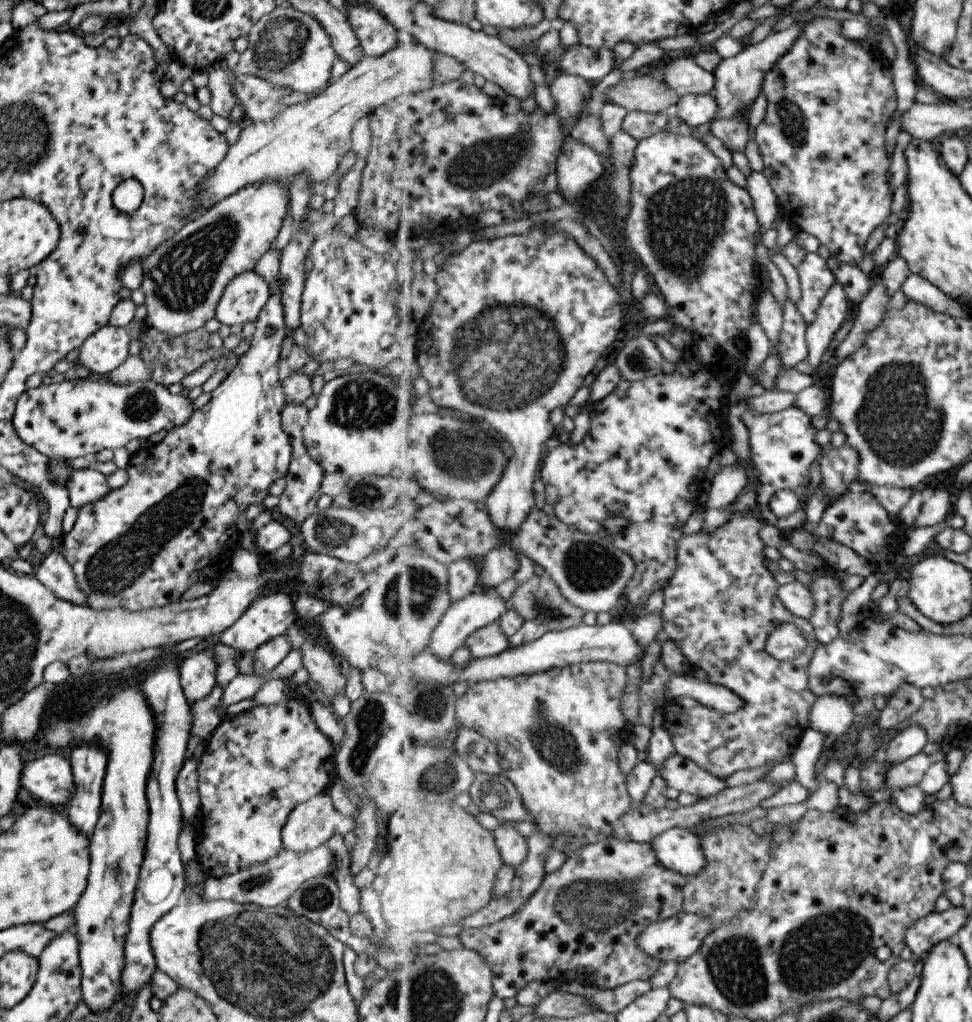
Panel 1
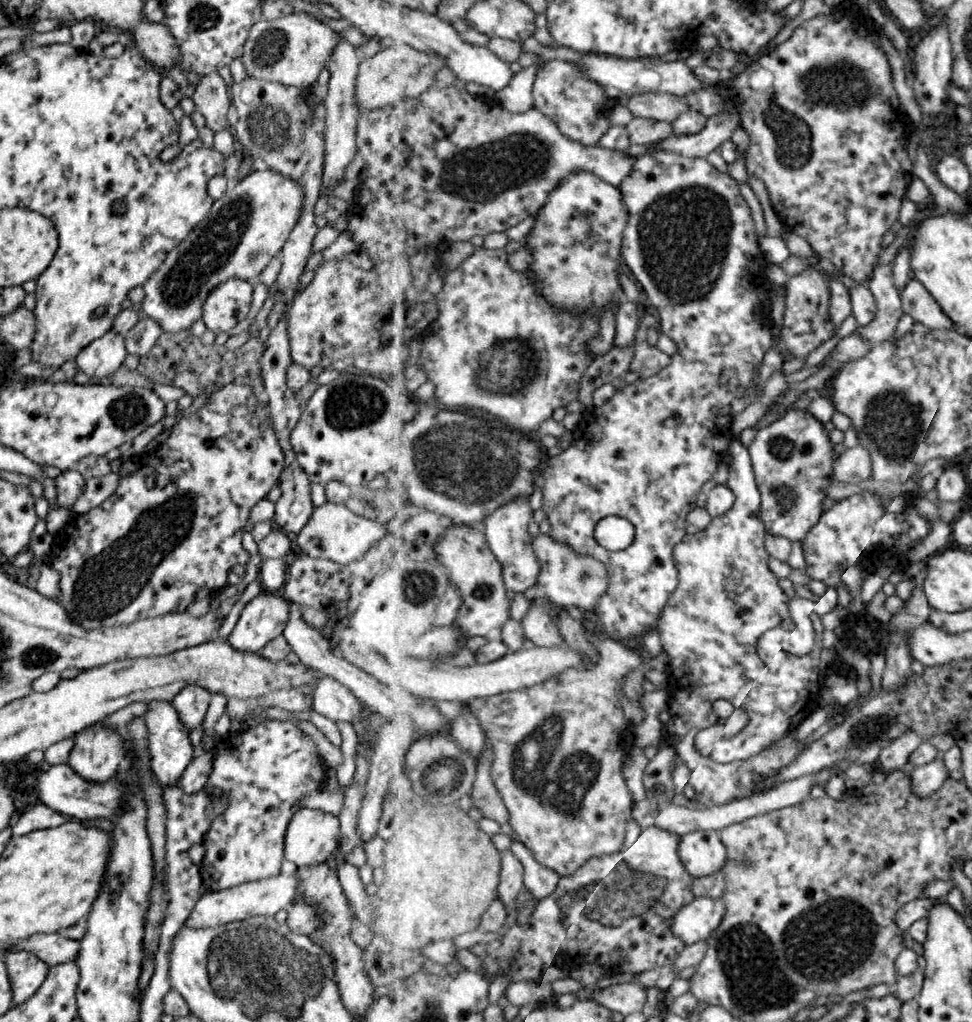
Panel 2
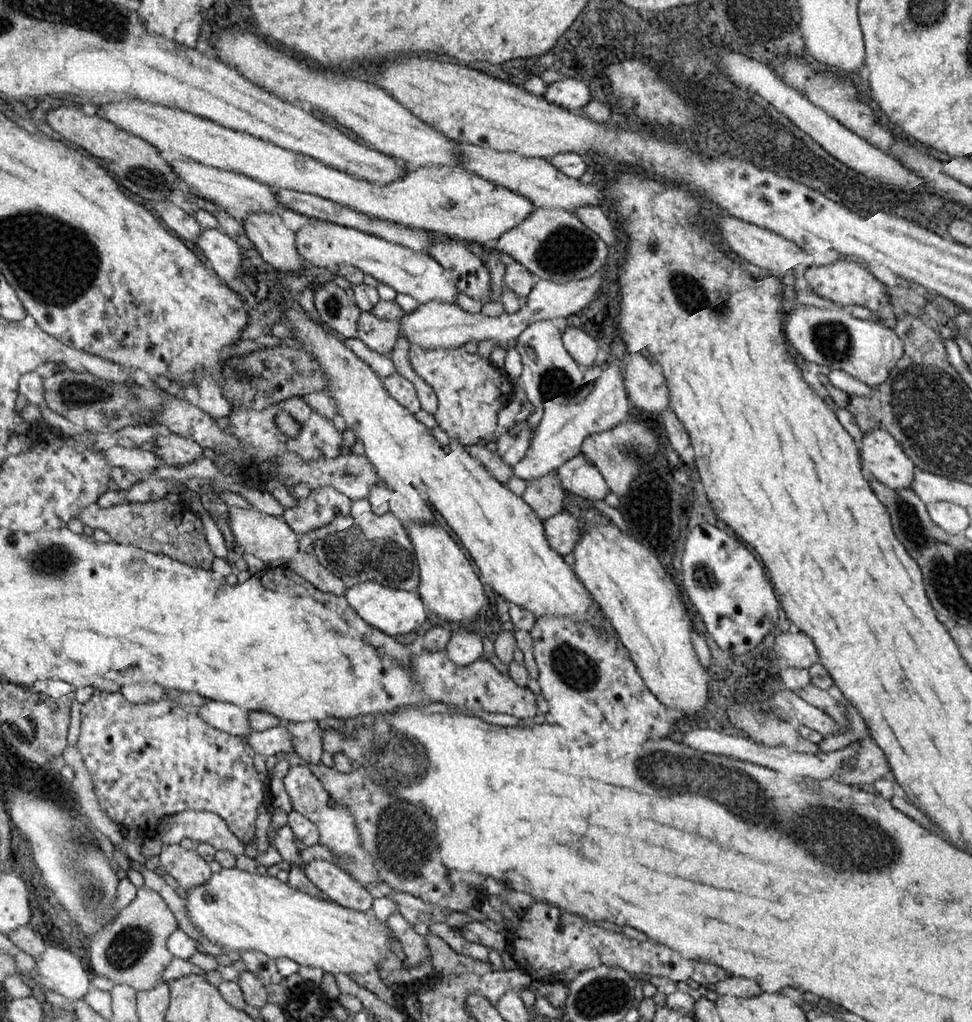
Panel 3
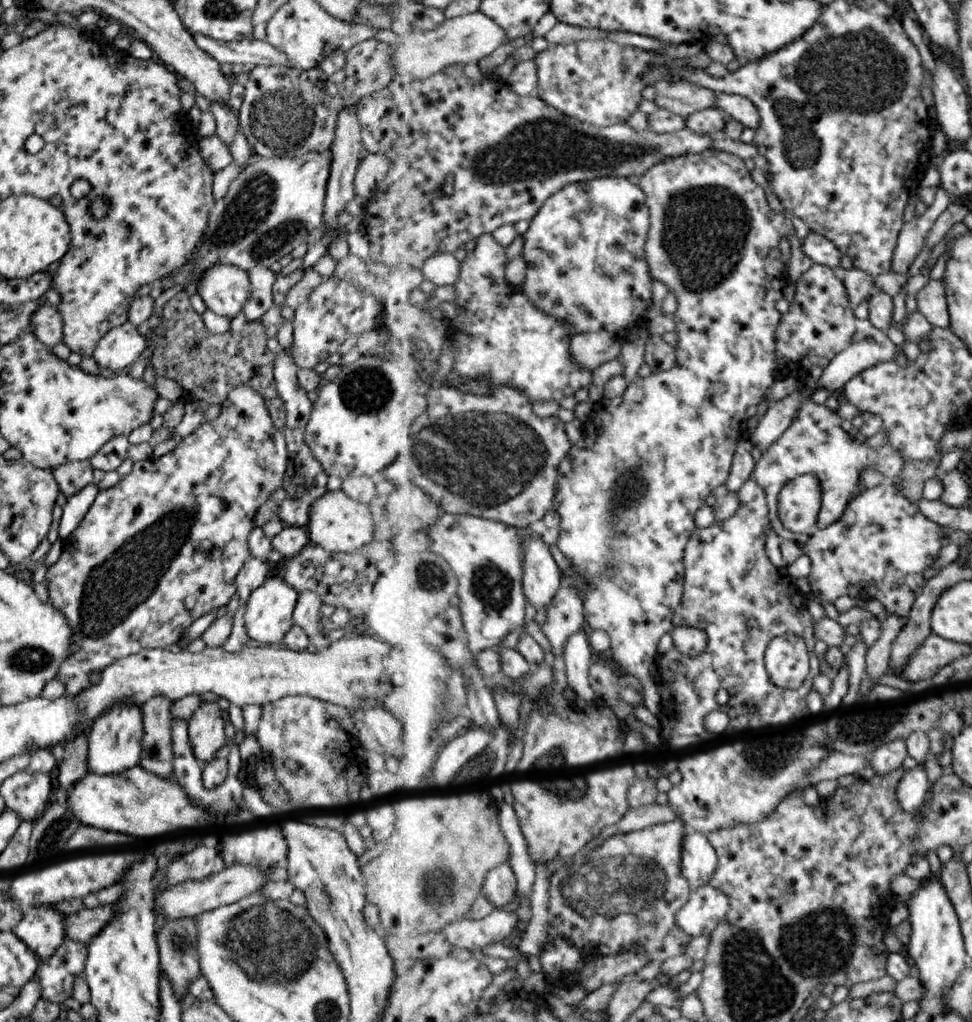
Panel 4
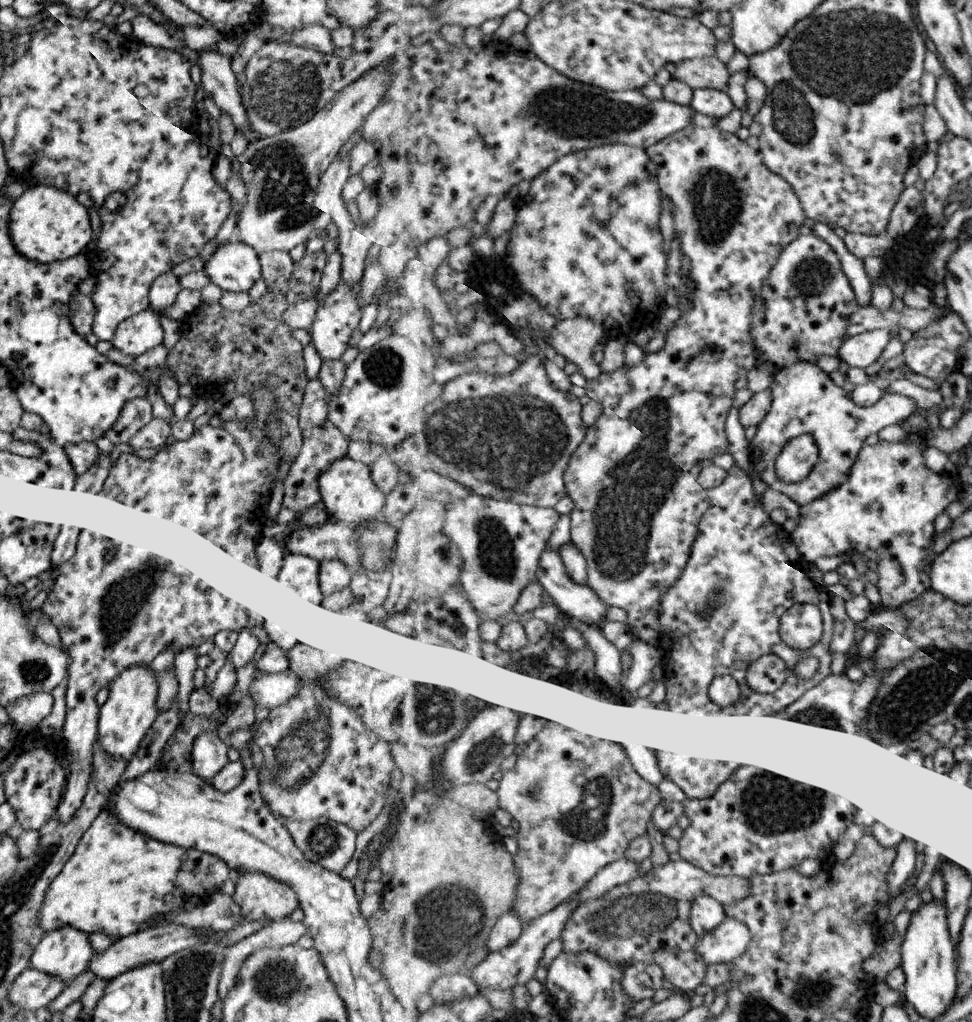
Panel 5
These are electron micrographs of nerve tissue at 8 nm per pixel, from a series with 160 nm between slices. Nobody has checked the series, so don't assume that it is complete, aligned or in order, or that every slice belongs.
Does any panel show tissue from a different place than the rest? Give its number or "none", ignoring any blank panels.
3

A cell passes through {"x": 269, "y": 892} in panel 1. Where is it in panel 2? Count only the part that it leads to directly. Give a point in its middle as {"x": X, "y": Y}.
{"x": 265, "y": 898}

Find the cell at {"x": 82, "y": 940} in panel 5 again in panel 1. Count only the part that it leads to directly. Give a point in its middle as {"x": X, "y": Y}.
{"x": 16, "y": 972}

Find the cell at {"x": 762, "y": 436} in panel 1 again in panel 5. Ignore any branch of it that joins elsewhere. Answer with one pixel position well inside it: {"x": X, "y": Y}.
{"x": 806, "y": 401}

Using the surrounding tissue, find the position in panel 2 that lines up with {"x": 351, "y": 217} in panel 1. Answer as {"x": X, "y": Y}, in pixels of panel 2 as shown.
{"x": 344, "y": 227}

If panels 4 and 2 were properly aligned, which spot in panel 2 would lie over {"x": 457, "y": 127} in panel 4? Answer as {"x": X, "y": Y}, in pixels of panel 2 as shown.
{"x": 450, "y": 135}

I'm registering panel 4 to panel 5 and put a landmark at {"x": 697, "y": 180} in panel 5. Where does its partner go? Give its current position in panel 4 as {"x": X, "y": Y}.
{"x": 702, "y": 207}

